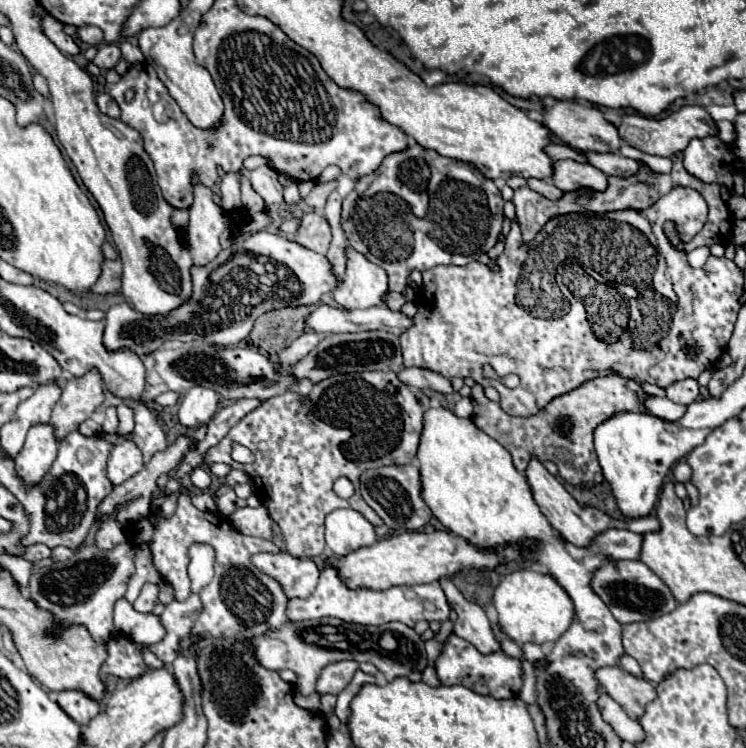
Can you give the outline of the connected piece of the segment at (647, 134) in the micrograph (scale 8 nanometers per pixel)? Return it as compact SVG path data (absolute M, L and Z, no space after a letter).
M681 106L679 110L667 114L665 118L647 118L641 114L625 114L623 122L617 126L621 140L625 140L629 146L653 154L653 156L673 156L679 150L685 150L691 138L703 138L703 136L715 136L715 122L701 106Z

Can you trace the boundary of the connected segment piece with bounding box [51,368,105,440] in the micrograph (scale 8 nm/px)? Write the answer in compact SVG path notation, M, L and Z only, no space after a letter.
M95 368L69 380L63 388L61 400L53 406L51 414L57 440L65 438L65 434L71 430L77 430L79 424L87 420L103 400L103 380Z

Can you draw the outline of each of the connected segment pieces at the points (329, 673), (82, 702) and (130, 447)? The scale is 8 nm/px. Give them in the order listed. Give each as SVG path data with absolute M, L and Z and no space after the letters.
M341 660L341 662L327 664L321 670L321 676L317 680L317 692L339 694L349 684L349 678L353 678L357 668L359 668L359 662L353 662L353 660Z
M63 690L63 692L59 692L57 704L79 726L87 726L89 720L95 718L97 712L101 712L101 704L99 702L93 702L89 696L81 694L79 690Z
M127 438L113 446L113 450L109 454L107 478L117 486L117 484L129 480L133 474L137 474L137 470L141 470L141 466L143 466L141 450L137 448L137 444L131 438Z

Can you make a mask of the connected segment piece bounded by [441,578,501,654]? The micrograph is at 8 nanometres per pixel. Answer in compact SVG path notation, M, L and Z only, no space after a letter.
M449 578L441 580L441 588L443 588L445 596L447 596L447 602L449 602L451 610L457 612L457 620L453 624L453 632L457 636L465 638L467 642L471 642L483 654L501 650L499 642L493 636L491 622L487 620L483 608L473 604L473 602L469 602L469 600L465 600L463 594L455 588L455 584Z

